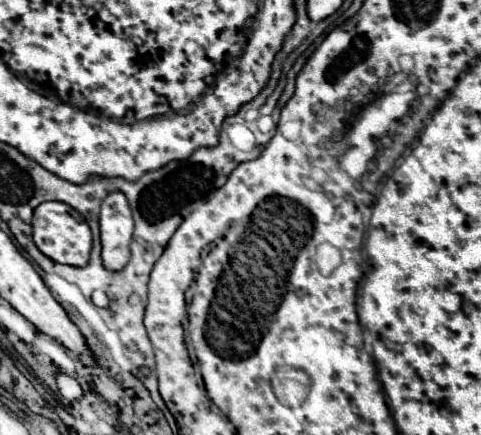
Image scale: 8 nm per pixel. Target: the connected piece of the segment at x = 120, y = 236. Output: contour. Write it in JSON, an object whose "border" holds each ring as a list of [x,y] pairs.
{"border":[[[111,191],[101,203],[101,243],[103,263],[117,271],[129,261],[129,243],[133,235],[133,213],[121,191]]]}

